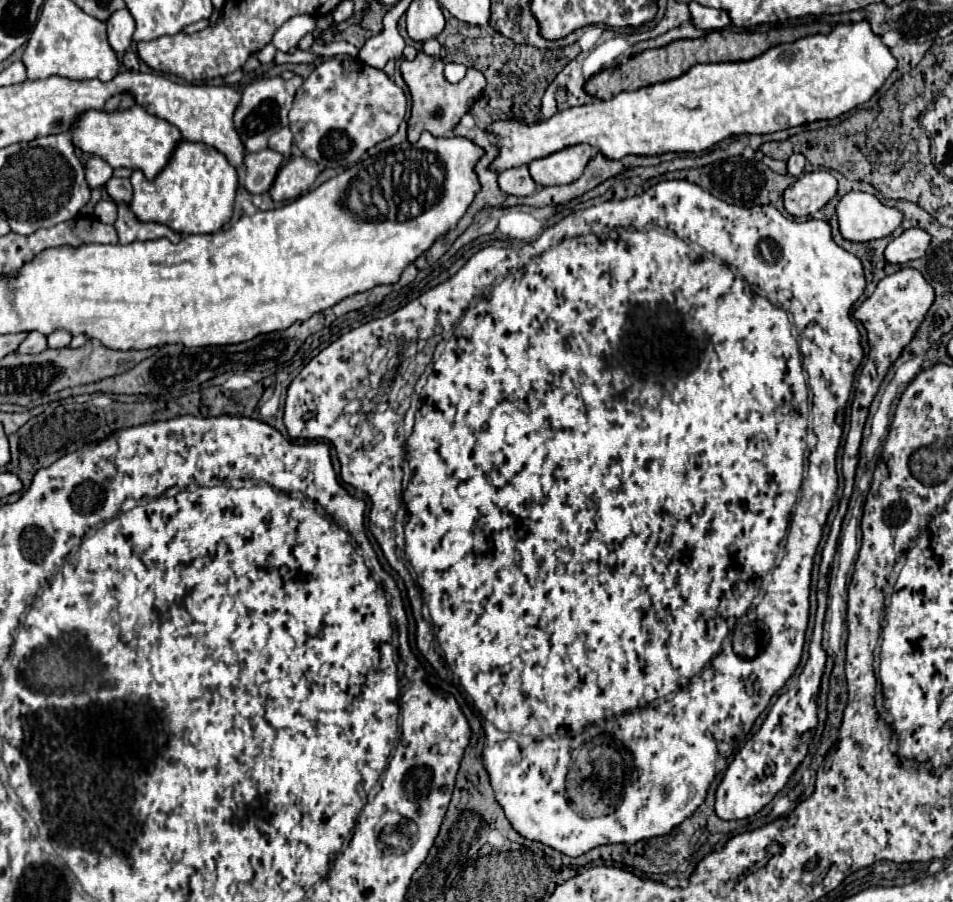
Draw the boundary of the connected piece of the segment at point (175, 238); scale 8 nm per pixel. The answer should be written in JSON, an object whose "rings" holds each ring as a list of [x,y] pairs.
{"rings":[[[118,205],[118,219],[114,223],[120,243],[132,243],[132,241],[148,241],[148,239],[170,239],[172,243],[178,243],[182,235],[174,233],[170,227],[160,223],[142,223],[134,217],[128,205]]]}

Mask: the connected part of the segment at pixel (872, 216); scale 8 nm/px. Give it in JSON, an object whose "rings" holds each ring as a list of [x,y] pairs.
{"rings":[[[846,193],[838,207],[840,233],[848,241],[874,241],[890,235],[902,223],[902,211],[880,203],[870,193]]]}

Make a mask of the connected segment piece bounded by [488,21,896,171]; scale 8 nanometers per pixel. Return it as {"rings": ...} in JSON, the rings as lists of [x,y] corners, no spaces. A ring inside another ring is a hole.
{"rings":[[[868,21],[840,23],[832,29],[830,35],[808,35],[794,43],[776,45],[750,61],[694,65],[690,71],[676,79],[656,83],[638,91],[622,91],[610,101],[596,99],[588,105],[564,109],[556,113],[556,117],[536,123],[526,123],[518,117],[494,121],[488,127],[488,133],[494,137],[492,143],[498,147],[498,157],[492,161],[492,171],[506,171],[510,167],[528,165],[534,159],[542,159],[550,153],[578,143],[588,143],[604,157],[618,161],[626,155],[652,157],[662,153],[700,153],[732,135],[764,135],[820,119],[836,119],[850,109],[870,101],[870,97],[884,85],[894,67],[894,55],[882,43],[882,39],[872,33]],[[504,137],[512,141],[512,147],[502,145]]]}

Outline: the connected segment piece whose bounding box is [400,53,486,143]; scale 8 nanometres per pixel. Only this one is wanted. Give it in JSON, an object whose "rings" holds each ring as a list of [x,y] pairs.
{"rings":[[[418,53],[412,61],[402,61],[400,65],[402,77],[408,85],[412,97],[412,113],[408,121],[408,141],[416,143],[422,131],[432,133],[434,137],[448,137],[450,131],[458,125],[458,121],[470,111],[472,103],[486,89],[486,79],[478,69],[468,69],[466,77],[452,85],[444,77],[444,63],[438,57],[430,57],[426,53]]]}

